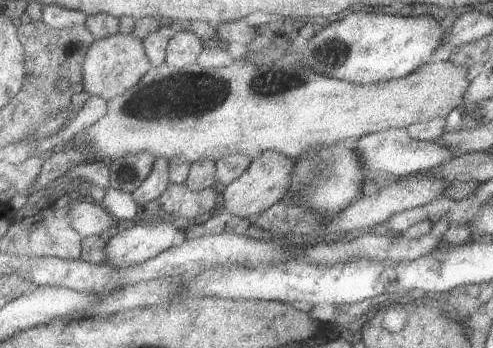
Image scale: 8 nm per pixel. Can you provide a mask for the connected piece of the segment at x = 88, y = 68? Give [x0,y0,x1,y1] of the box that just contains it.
[84,33,153,102]

